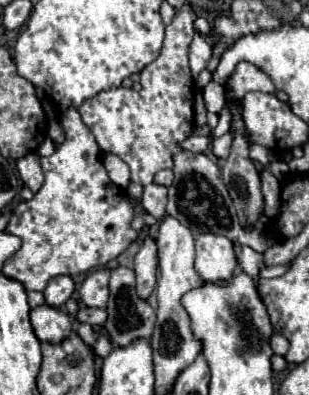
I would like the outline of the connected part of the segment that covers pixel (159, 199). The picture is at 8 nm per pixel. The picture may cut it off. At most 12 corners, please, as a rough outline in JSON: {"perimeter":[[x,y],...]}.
{"perimeter":[[145,186],[141,204],[161,220],[167,206],[167,188]]}

